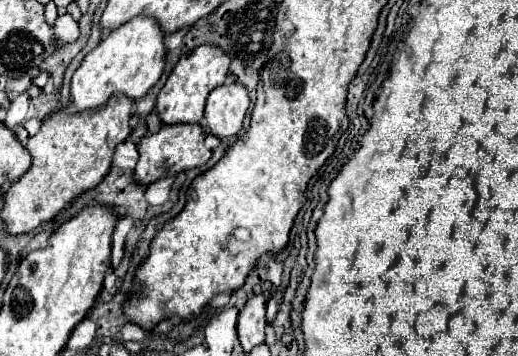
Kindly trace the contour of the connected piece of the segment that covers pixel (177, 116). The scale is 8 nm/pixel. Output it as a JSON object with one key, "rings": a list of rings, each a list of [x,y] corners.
{"rings":[[[203,43],[195,47],[191,53],[183,55],[179,63],[173,67],[167,83],[163,85],[159,97],[157,97],[157,111],[163,123],[173,125],[173,123],[199,123],[203,117],[205,109],[205,99],[207,95],[225,83],[227,71],[229,71],[231,57],[225,53],[221,47]]]}

